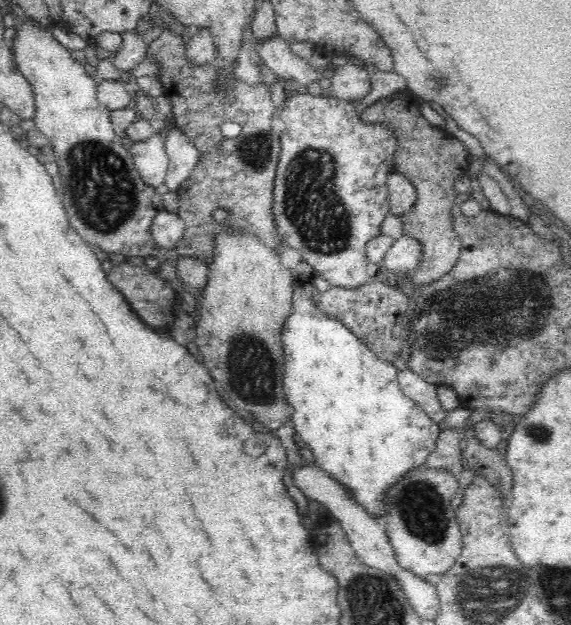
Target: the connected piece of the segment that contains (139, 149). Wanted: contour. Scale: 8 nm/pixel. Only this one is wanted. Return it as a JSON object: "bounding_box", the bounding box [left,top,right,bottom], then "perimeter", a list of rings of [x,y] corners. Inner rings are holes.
{"bounding_box":[129,132,169,188],"perimeter":[[[162,132],[154,137],[142,142],[134,142],[129,147],[130,155],[134,158],[134,163],[141,178],[154,188],[161,183],[165,183],[169,167],[169,159],[163,146],[164,136]]]}

